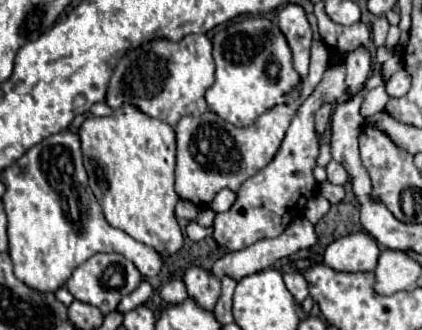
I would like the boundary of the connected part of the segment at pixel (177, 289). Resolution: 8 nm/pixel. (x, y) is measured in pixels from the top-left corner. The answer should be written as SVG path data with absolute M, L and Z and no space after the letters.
M182 278L170 280L166 286L162 286L160 294L162 294L164 302L168 302L168 304L178 304L178 302L188 298L188 292L186 292L186 286L184 286Z

